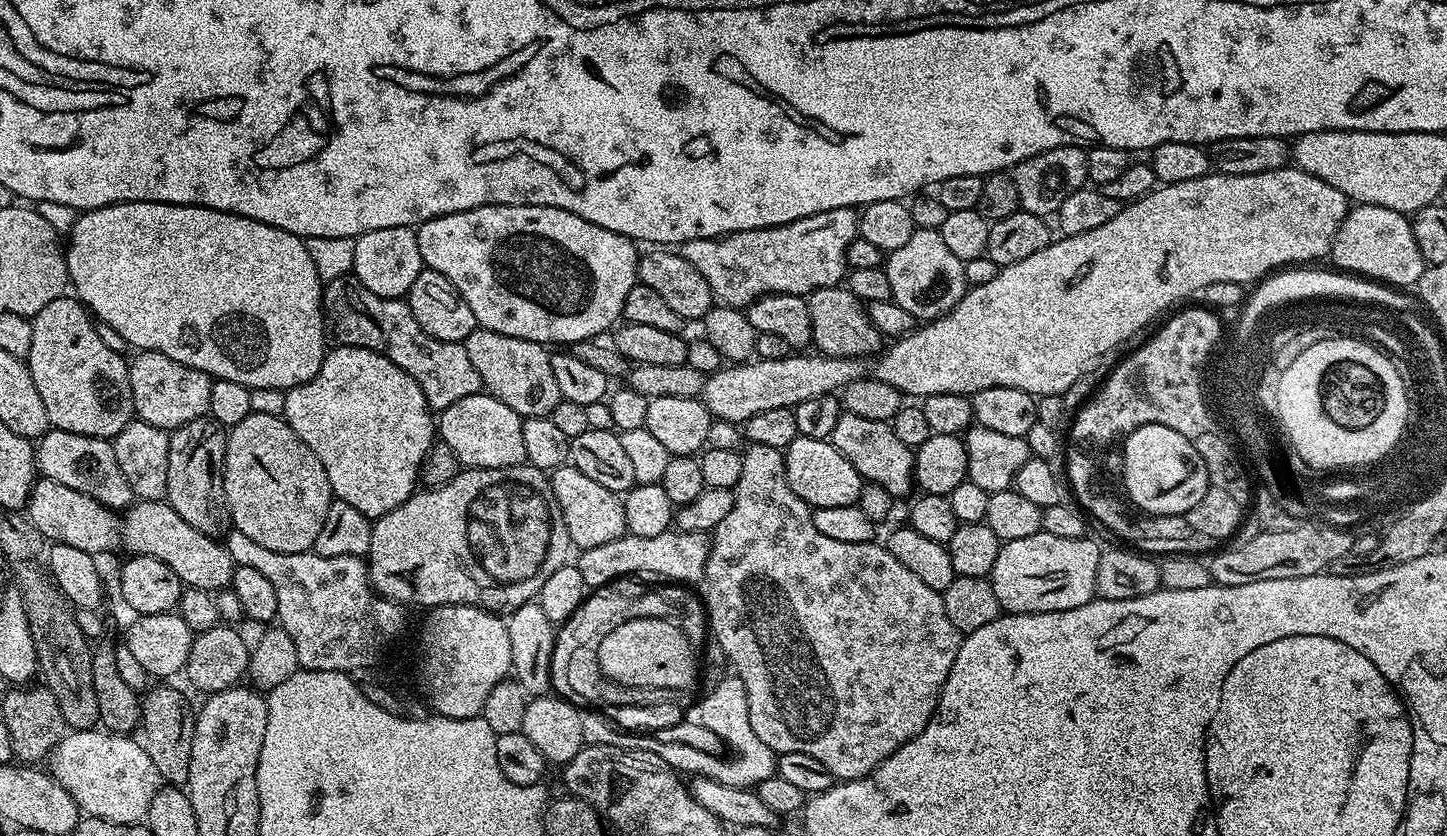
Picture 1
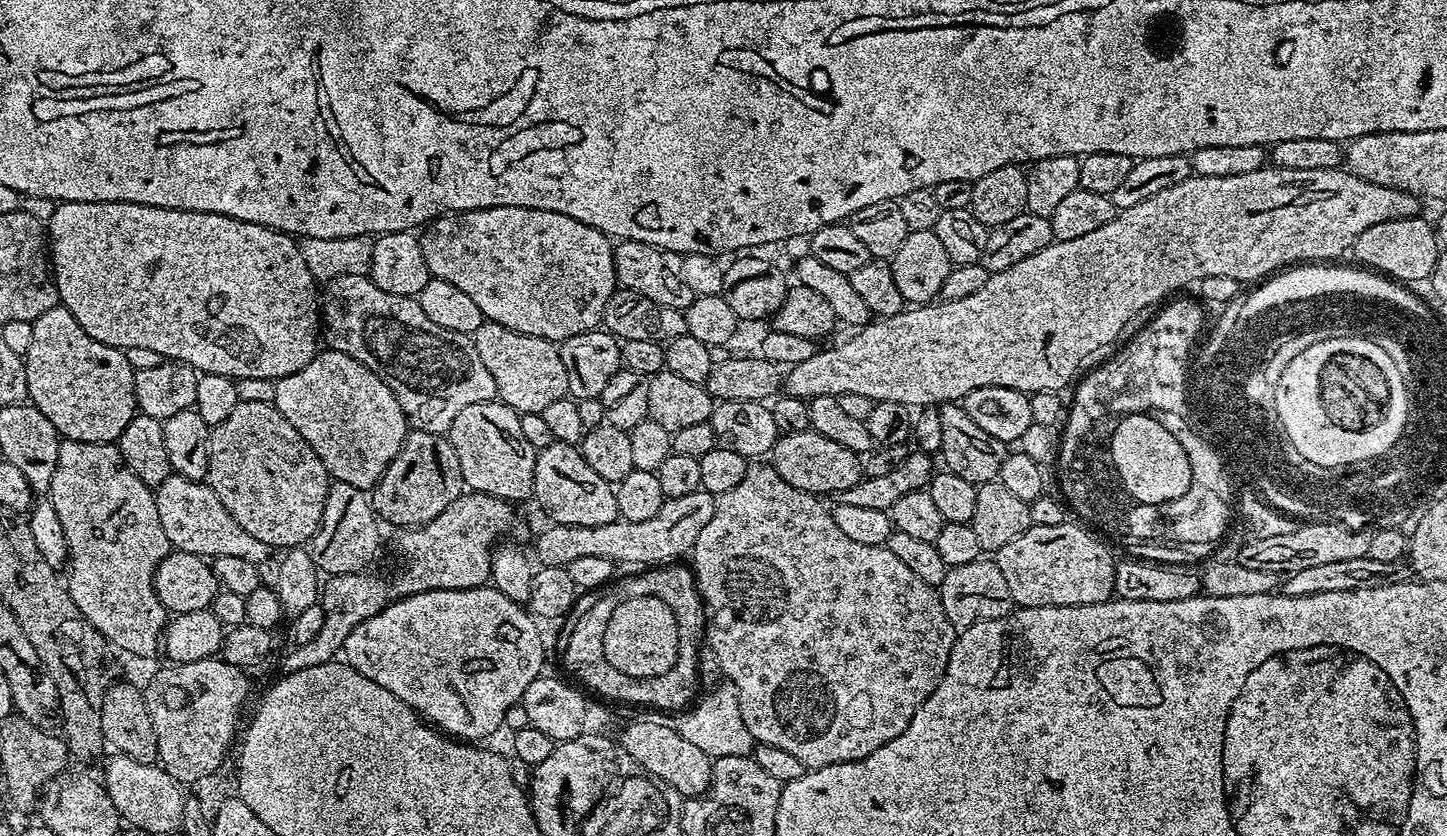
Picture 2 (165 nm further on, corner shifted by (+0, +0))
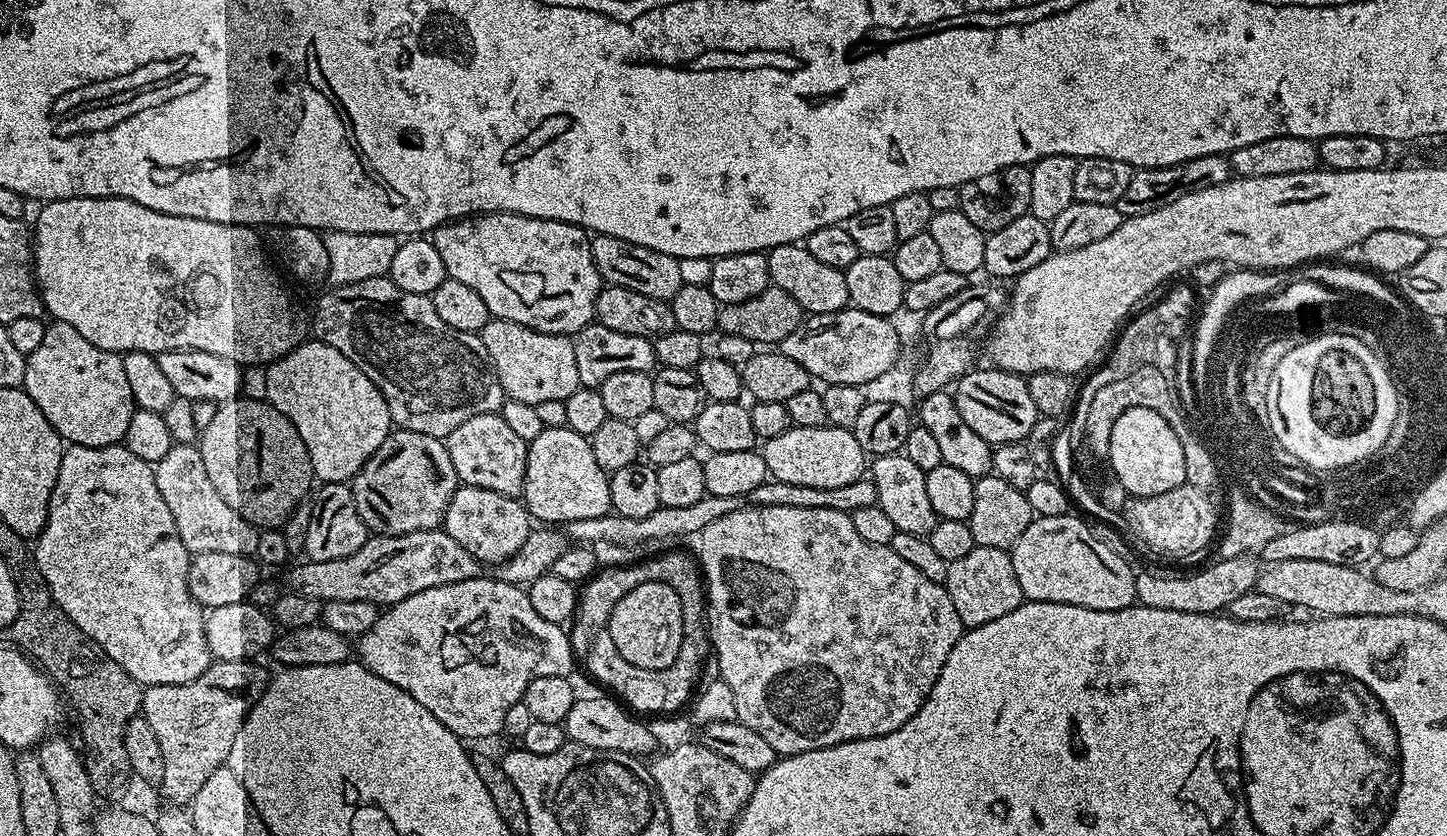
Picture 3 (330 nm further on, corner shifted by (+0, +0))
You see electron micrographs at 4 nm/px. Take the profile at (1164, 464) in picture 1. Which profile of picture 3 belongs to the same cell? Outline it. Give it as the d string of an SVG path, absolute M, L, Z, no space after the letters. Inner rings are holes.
M1128 412L1120 424L1116 424L1116 436L1112 436L1112 456L1116 460L1116 472L1124 476L1124 484L1132 488L1132 492L1165 492L1181 487L1186 480L1186 467L1183 450L1186 447L1179 431L1170 423L1169 417L1160 412L1152 415L1146 412Z

